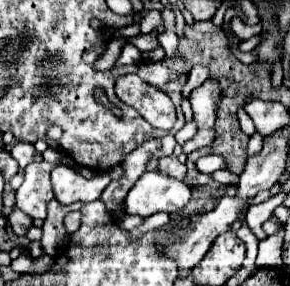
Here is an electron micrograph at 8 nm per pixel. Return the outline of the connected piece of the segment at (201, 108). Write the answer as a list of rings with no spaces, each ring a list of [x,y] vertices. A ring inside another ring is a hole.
[[[205,81],[199,89],[191,93],[191,107],[193,107],[193,121],[197,125],[197,133],[183,145],[183,153],[191,153],[199,147],[207,147],[215,139],[215,117],[217,117],[217,89],[215,81]]]

